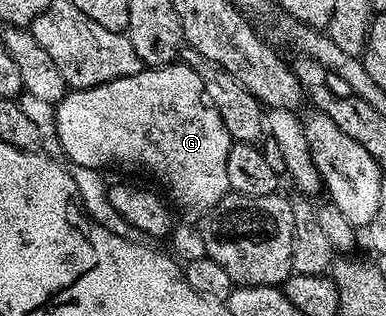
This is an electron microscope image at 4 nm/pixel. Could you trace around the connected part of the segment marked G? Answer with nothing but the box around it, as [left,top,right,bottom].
[55,64,233,210]

